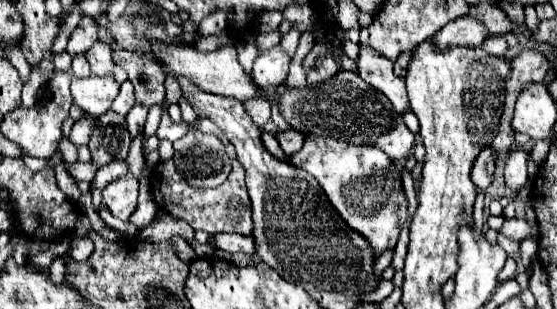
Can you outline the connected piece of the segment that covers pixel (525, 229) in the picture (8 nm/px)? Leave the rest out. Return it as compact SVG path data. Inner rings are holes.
M514 218L514 220L504 222L502 234L516 240L516 242L522 242L526 238L536 238L538 236L538 226L530 224L526 218Z

